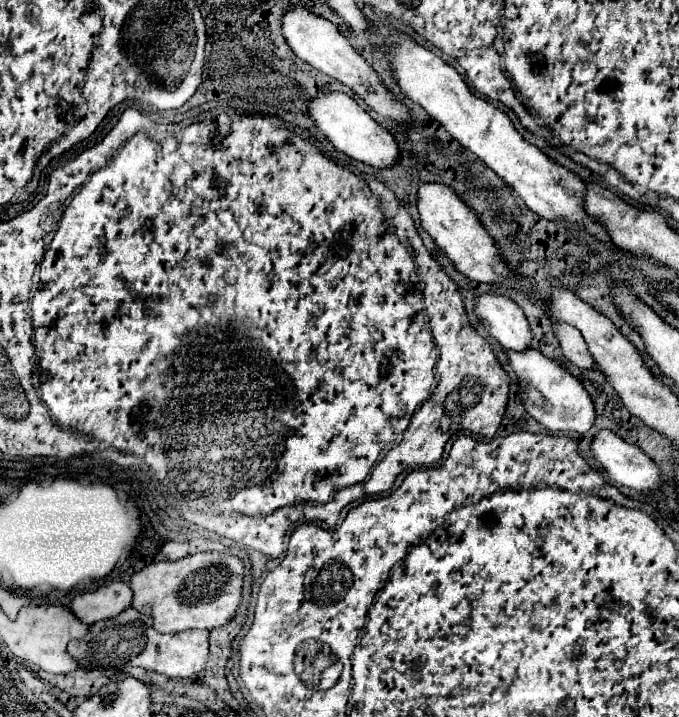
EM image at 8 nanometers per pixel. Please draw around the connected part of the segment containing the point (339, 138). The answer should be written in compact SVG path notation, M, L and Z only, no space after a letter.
M342 92L322 94L320 98L316 98L308 104L308 114L316 122L316 126L322 130L322 134L334 144L334 148L348 154L350 158L364 162L368 166L374 166L374 168L390 168L390 166L398 164L400 148L398 148L394 136L384 126L374 122L360 108L360 104L354 98L350 98Z

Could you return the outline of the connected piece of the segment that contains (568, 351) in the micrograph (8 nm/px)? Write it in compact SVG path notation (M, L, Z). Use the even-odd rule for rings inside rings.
M552 320L552 332L558 338L566 360L570 360L574 366L582 370L596 370L596 362L592 360L592 356L588 356L588 348L580 332L576 332L576 328L572 328L570 324L560 324Z

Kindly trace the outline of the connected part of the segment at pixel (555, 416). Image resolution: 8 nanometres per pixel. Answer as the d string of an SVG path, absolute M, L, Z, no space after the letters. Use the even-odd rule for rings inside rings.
M506 350L512 370L520 380L520 398L528 410L528 414L538 420L544 428L554 432L576 432L586 434L596 420L596 410L590 394L584 386L566 370L562 370L554 360L542 356L538 350L512 352Z

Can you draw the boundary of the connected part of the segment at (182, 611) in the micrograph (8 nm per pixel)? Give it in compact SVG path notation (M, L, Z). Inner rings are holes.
M198 552L182 560L152 562L130 578L134 590L132 608L148 612L158 632L182 632L192 628L214 630L228 624L240 606L244 562L230 552Z

